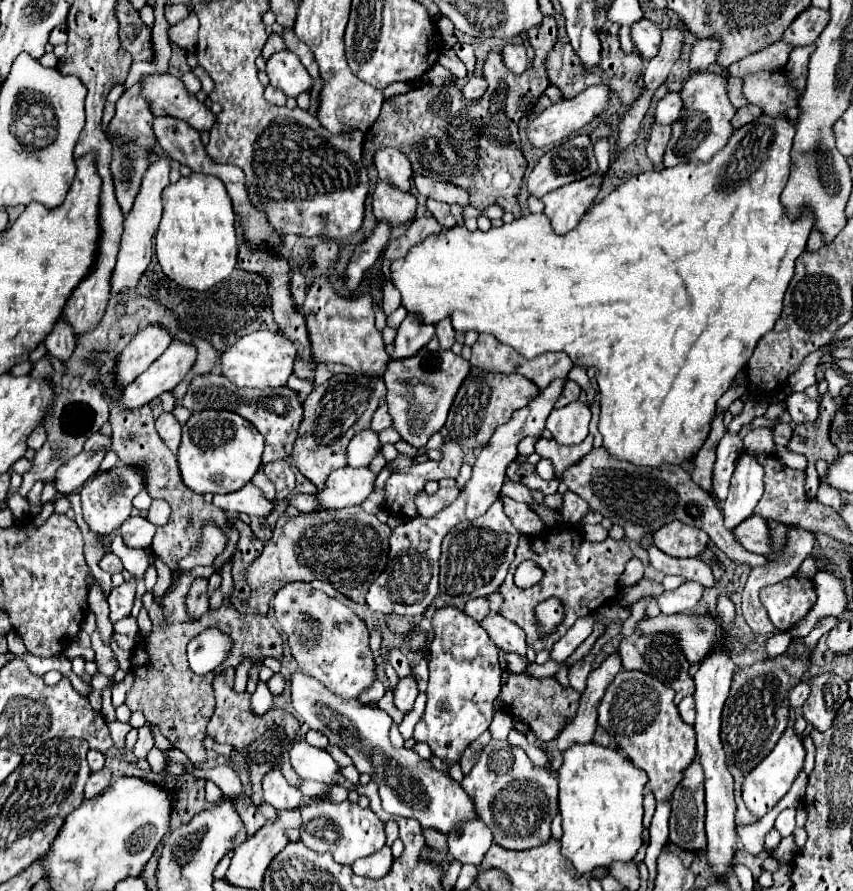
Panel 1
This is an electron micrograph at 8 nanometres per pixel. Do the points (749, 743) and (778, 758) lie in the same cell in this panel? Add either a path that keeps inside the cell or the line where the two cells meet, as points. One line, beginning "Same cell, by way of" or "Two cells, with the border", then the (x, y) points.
Two cells, with the border (757, 819), (746, 808), (741, 795), (744, 778), (772, 752), (774, 746), (778, 744), (778, 740), (786, 731), (786, 728), (789, 727)

